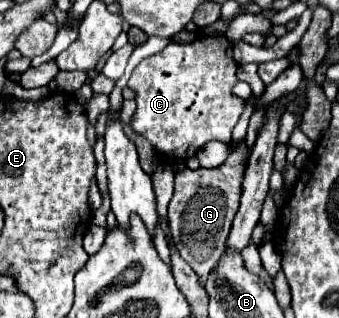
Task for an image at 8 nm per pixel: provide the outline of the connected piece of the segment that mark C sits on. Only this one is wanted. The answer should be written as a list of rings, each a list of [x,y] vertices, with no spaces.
[[[203,37],[197,39],[193,43],[185,43],[185,45],[177,45],[171,43],[167,45],[163,51],[145,57],[133,71],[127,87],[131,87],[137,93],[137,111],[133,115],[131,127],[145,135],[151,145],[157,149],[157,153],[161,155],[171,155],[171,159],[175,163],[185,161],[189,157],[193,157],[207,141],[231,141],[231,131],[237,125],[245,101],[235,97],[231,93],[231,87],[237,83],[237,63],[233,61],[233,51],[231,51],[231,43],[225,37]]]

